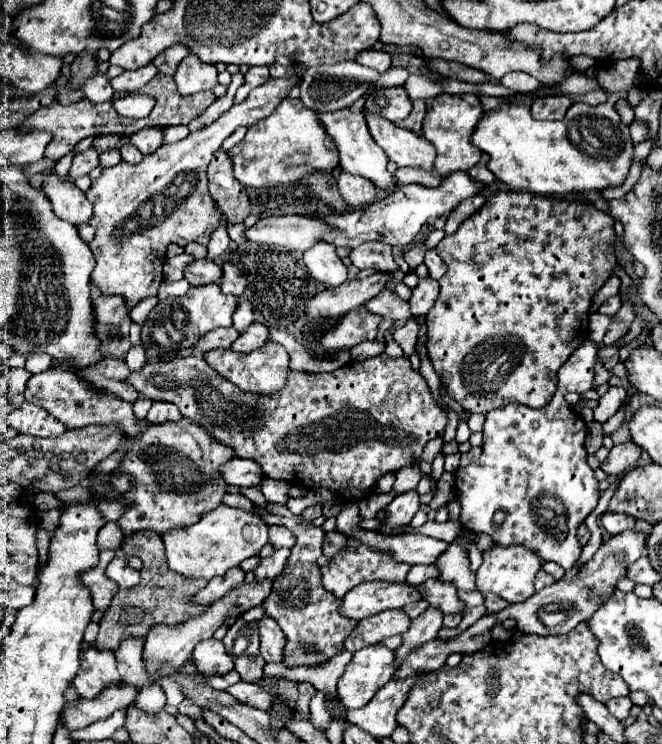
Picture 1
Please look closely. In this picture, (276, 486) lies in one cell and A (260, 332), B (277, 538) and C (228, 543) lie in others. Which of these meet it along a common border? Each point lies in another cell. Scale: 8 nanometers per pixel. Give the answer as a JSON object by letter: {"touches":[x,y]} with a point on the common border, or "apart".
{"A":"apart","B":"apart","C":"apart"}

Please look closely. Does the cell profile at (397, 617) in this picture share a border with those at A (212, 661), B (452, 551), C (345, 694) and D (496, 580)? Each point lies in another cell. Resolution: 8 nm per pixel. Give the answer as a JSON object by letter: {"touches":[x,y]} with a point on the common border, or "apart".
{"A":"apart","B":"apart","C":{"touches":[366,646]},"D":"apart"}

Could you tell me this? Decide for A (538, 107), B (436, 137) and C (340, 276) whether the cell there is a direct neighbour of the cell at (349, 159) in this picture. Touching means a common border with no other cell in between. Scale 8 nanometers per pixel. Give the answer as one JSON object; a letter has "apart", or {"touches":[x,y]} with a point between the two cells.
{"A":"apart","B":"apart","C":"apart"}

